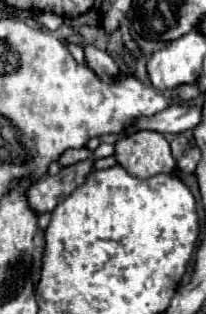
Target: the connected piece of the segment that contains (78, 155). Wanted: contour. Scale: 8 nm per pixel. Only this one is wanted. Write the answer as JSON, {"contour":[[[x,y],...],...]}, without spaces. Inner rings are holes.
{"contour":[[[81,147],[81,149],[67,149],[67,151],[57,159],[57,163],[59,163],[61,167],[67,167],[67,165],[73,165],[73,163],[79,163],[79,161],[91,159],[91,157],[93,157],[93,153],[91,153],[87,147]]]}

